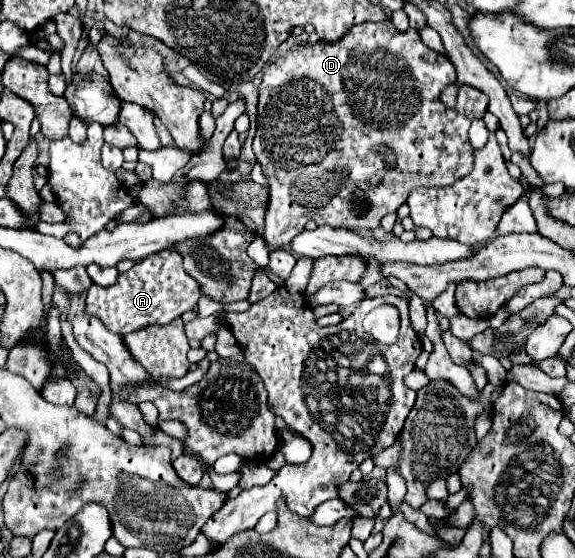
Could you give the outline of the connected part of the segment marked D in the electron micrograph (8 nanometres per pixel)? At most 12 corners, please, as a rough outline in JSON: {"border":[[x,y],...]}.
{"border":[[391,20],[267,68],[263,240],[471,172],[487,96]]}

